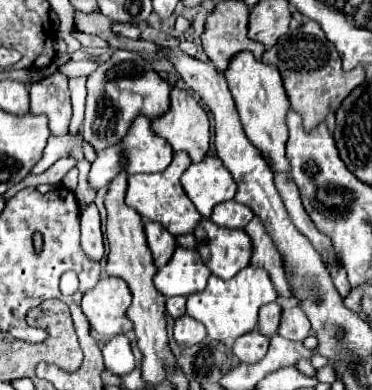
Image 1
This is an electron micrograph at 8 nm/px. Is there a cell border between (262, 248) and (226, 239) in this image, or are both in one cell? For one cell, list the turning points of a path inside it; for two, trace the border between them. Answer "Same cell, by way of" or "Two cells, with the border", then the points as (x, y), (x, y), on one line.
Two cells, with the border (245, 229), (245, 232), (247, 232), (247, 234), (249, 234), (249, 236), (251, 237), (253, 245), (253, 253), (250, 265)

